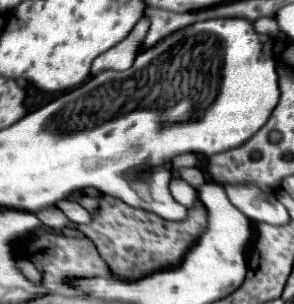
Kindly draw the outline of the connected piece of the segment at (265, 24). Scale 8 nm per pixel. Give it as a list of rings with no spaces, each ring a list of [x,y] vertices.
[[[262,17],[260,21],[256,21],[254,23],[254,29],[258,31],[258,33],[264,33],[264,35],[270,35],[270,37],[274,37],[276,33],[278,33],[278,25],[276,25],[276,21],[270,17]]]

